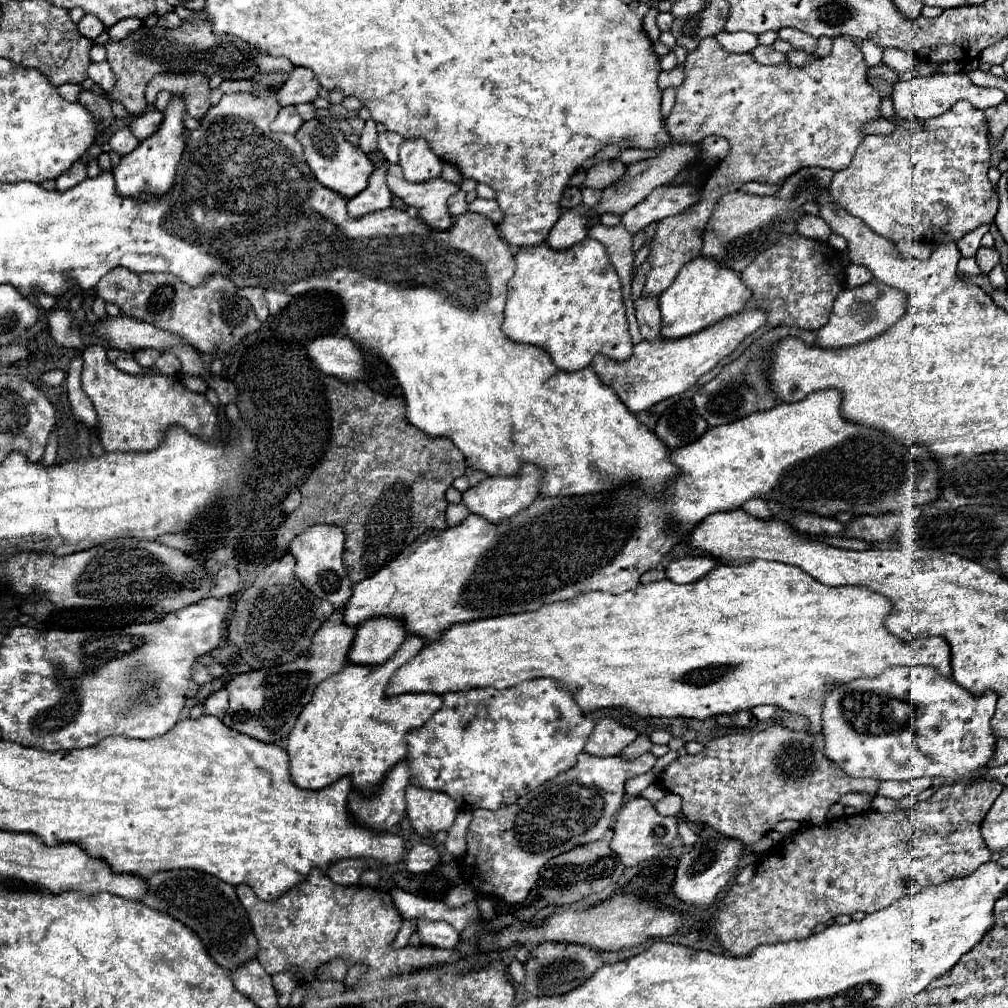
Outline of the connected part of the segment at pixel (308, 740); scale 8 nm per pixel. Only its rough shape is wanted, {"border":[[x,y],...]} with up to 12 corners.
{"border":[[424,647],[346,665],[314,691],[290,737],[300,789],[340,777],[372,795],[406,759],[436,693],[386,697]]}

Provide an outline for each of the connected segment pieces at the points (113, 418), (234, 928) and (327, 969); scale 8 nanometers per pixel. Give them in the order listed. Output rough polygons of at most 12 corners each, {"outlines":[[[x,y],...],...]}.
{"outlines":[[[82,353],[106,451],[152,451],[166,429],[210,441],[218,413],[177,376]],[[154,873],[142,903],[172,915],[232,971],[258,939],[234,885]],[[334,959],[314,971],[320,981],[342,981],[348,961]]]}

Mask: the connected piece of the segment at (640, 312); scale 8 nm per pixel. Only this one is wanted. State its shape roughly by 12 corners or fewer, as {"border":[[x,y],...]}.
{"border":[[656,297],[634,303],[642,337],[658,341],[660,309]]}

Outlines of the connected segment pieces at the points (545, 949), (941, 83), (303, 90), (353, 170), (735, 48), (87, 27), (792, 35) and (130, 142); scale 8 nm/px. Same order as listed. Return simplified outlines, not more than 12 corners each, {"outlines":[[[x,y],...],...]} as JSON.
{"outlines":[[[572,943],[530,951],[530,995],[564,995],[604,965]],[[964,73],[912,77],[894,85],[900,119],[932,119],[956,101],[988,109],[1000,89]],[[296,67],[280,91],[282,107],[316,97],[340,105],[344,95],[324,89],[314,71]],[[318,119],[296,139],[318,183],[352,199],[374,163]],[[722,31],[716,39],[730,53],[750,53],[756,35]],[[84,15],[78,31],[94,41],[106,27],[98,17]],[[780,29],[780,39],[794,49],[814,53],[818,39],[800,29]],[[128,127],[116,131],[110,139],[112,151],[126,155],[140,141]]]}

